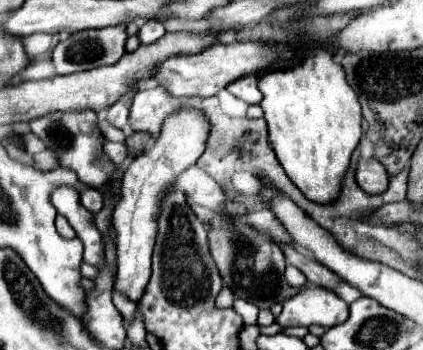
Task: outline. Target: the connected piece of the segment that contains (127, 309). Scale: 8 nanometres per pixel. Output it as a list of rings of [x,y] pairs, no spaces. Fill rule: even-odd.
[[[114,292],[112,298],[114,298],[114,306],[118,308],[118,312],[120,312],[122,318],[124,318],[124,324],[130,324],[132,318],[136,316],[136,302],[124,300],[122,296],[118,296],[118,292]]]

